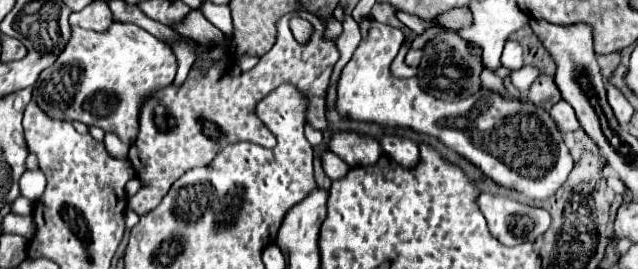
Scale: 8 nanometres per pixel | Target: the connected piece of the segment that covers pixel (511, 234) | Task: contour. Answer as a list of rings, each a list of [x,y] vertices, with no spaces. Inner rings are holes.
[[[481,193],[477,203],[483,207],[491,235],[503,245],[533,243],[551,225],[551,215],[545,209],[519,203],[511,197]]]

